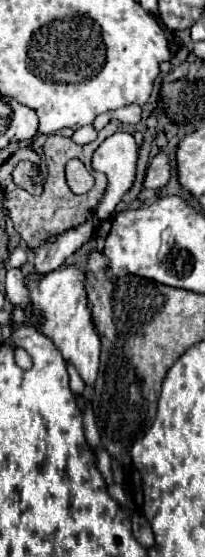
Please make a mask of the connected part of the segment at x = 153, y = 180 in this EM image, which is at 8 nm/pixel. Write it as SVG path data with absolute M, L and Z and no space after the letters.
M157 154L149 168L147 168L147 174L145 174L145 182L143 182L143 188L151 188L151 190L157 190L161 186L165 186L169 182L169 176L171 176L171 168L169 168L169 160L165 154Z

